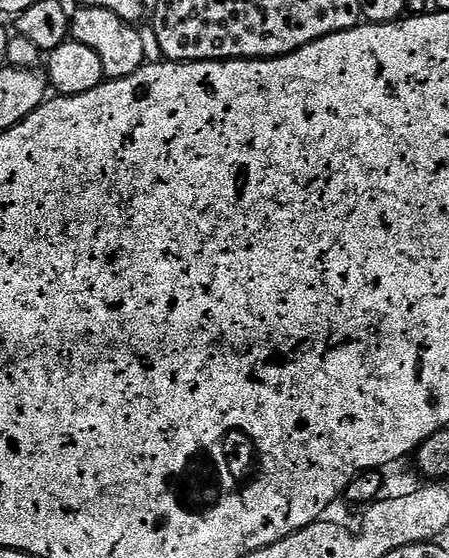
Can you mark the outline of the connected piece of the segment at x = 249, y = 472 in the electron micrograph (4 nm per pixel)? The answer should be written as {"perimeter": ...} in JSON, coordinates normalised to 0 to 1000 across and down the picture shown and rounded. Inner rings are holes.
{"perimeter":[[[512,769],[503,781],[486,781],[452,814],[423,819],[408,833],[399,833],[396,867],[405,882],[405,910],[419,907],[423,918],[450,910],[454,918],[477,918],[490,909],[490,878],[526,875],[543,864],[579,864],[592,837],[584,817],[570,812],[566,781],[555,781],[537,769]]]}

